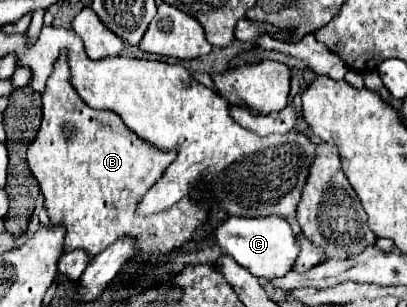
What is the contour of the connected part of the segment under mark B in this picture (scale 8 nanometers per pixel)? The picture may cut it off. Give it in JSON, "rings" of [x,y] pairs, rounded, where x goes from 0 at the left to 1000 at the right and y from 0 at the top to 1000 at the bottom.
{"rings":[[[152,169],[133,208],[133,228],[113,267],[113,293],[103,300],[103,410],[93,423],[93,443],[69,482],[69,541],[84,567],[84,580],[98,599],[98,619],[108,632],[108,664],[118,678],[118,704],[133,730],[162,736],[162,788],[157,821],[201,808],[221,834],[246,827],[260,801],[270,801],[280,782],[290,782],[305,762],[324,762],[344,775],[344,827],[339,840],[364,847],[373,827],[403,827],[428,808],[442,808],[452,788],[472,775],[472,756],[506,717],[506,691],[516,678],[516,658],[472,658],[467,645],[442,651],[418,684],[398,697],[378,697],[364,710],[344,710],[329,697],[334,658],[354,638],[354,625],[393,580],[403,547],[428,521],[428,495],[398,495],[373,482],[364,463],[349,463],[334,436],[324,436],[300,384],[270,358],[231,358],[177,287],[172,267],[172,221],[167,221],[167,182]]]}

